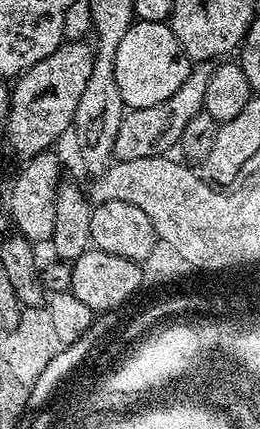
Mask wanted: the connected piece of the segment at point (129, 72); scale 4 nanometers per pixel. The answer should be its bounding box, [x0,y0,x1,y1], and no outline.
[116,21,190,110]

